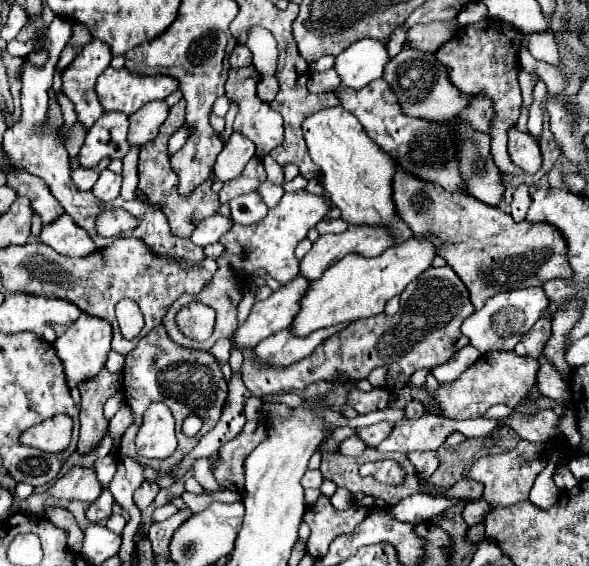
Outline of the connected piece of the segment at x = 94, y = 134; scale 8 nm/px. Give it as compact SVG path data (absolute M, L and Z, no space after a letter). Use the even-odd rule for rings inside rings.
M104 111L100 115L100 119L88 129L88 135L86 135L86 141L78 153L78 159L80 159L80 165L82 167L96 167L104 157L110 157L110 159L124 159L126 153L130 151L130 143L126 139L128 135L128 115L120 113L120 111Z

